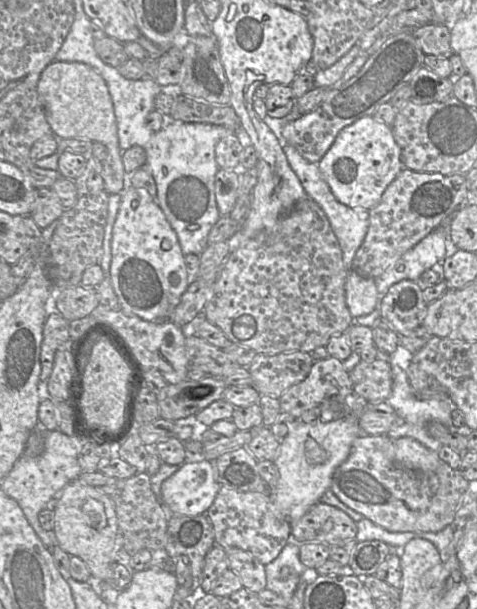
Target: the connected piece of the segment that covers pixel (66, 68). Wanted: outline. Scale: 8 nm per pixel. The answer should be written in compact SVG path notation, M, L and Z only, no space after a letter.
M54 59L41 73L37 92L47 121L58 139L83 139L105 146L106 157L101 162L104 188L108 194L120 194L125 173L122 150L119 146L112 100L103 78L87 64Z

